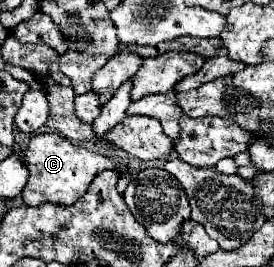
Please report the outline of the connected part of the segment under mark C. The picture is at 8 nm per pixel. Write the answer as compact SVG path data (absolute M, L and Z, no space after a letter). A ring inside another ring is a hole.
M56 133L34 135L24 153L24 163L30 171L28 183L22 191L26 205L40 205L40 203L72 205L88 191L92 179L98 173L102 173L106 169L112 169L118 175L124 173L120 163L114 163L112 159L108 159L104 155L98 155L80 145L74 145L70 139L64 139L62 135L56 135Z

